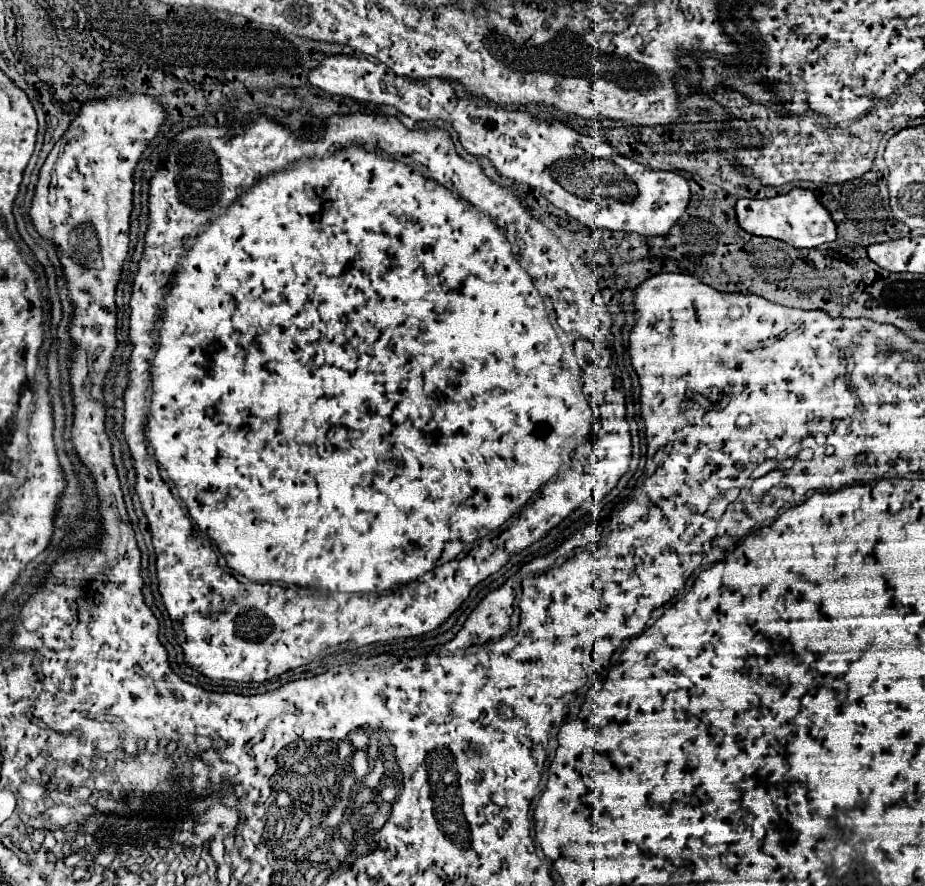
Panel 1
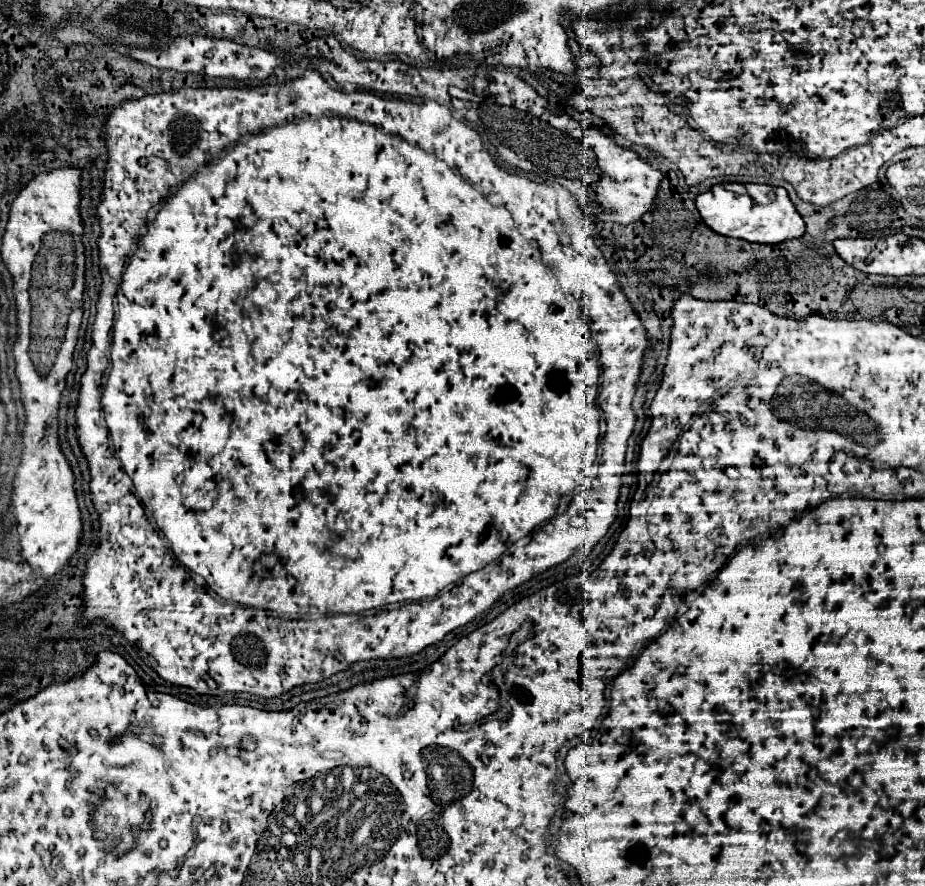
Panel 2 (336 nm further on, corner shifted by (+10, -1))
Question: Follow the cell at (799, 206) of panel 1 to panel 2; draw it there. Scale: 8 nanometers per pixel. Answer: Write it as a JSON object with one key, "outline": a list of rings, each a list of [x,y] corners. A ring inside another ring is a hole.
{"outline":[[[716,185],[708,193],[698,195],[696,207],[704,219],[704,223],[726,237],[746,239],[750,243],[782,243],[786,239],[802,237],[806,231],[802,215],[796,211],[794,203],[788,197],[784,187],[770,187],[770,185],[746,185],[744,191],[726,185]]]}

